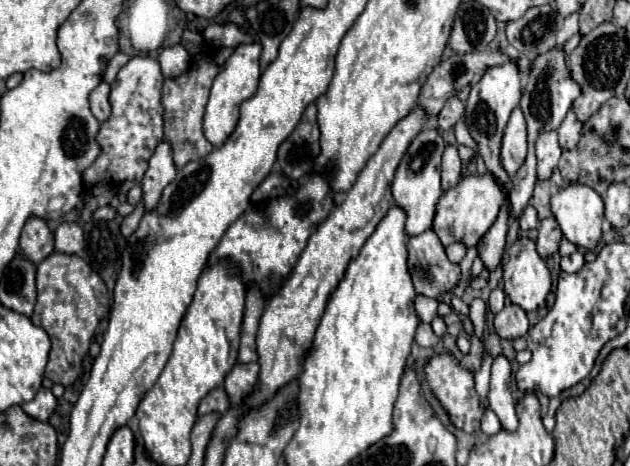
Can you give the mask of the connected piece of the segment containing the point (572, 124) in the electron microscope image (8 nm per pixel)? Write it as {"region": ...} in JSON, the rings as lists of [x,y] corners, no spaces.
{"region":[[[569,110],[567,116],[565,116],[565,120],[561,122],[561,126],[557,128],[557,132],[559,132],[559,144],[561,144],[563,150],[577,146],[579,134],[581,134],[581,126],[583,126],[583,124],[575,118],[573,110]]]}

